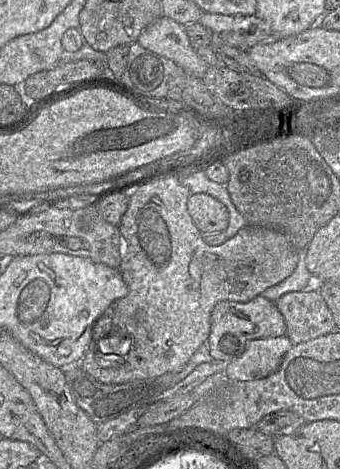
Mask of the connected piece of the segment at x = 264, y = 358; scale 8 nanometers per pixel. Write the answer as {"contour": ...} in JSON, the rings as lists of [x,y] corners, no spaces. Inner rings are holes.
{"contour":[[[287,335],[250,341],[243,354],[223,365],[231,381],[253,381],[277,371],[293,343]]]}

